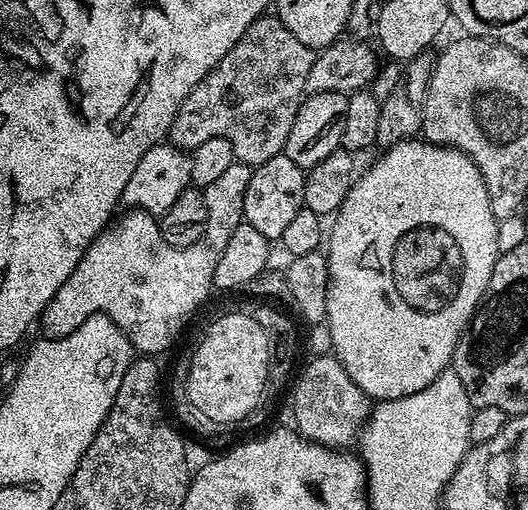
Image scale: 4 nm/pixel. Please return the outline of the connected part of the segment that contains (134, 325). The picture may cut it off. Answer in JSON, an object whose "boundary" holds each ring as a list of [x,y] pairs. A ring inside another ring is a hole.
{"boundary":[[[235,162],[230,164],[230,169],[227,170],[218,180],[214,180],[214,184],[203,187],[202,193],[205,198],[206,224],[205,231],[202,232],[201,238],[196,242],[187,244],[173,244],[163,238],[163,233],[160,230],[160,223],[153,215],[147,214],[144,210],[139,208],[128,208],[113,221],[111,224],[105,226],[104,231],[92,241],[90,248],[86,248],[86,252],[82,256],[82,260],[78,260],[78,264],[74,268],[74,272],[67,277],[67,280],[58,288],[58,292],[52,297],[50,304],[46,306],[40,317],[40,328],[43,328],[45,337],[48,338],[65,338],[70,332],[74,332],[79,326],[90,316],[95,314],[104,314],[110,320],[114,320],[114,324],[118,324],[120,331],[126,336],[126,340],[130,340],[133,351],[139,352],[144,356],[160,356],[163,350],[168,350],[176,342],[176,337],[184,330],[184,325],[188,322],[188,317],[203,304],[208,298],[208,293],[213,293],[214,287],[212,281],[214,280],[214,268],[218,266],[218,256],[222,256],[223,249],[226,248],[227,241],[230,236],[234,236],[234,228],[238,228],[238,224],[244,221],[244,213],[242,212],[242,196],[246,196],[246,188],[250,184],[250,176],[252,175],[253,167],[245,166],[242,162]]]}

